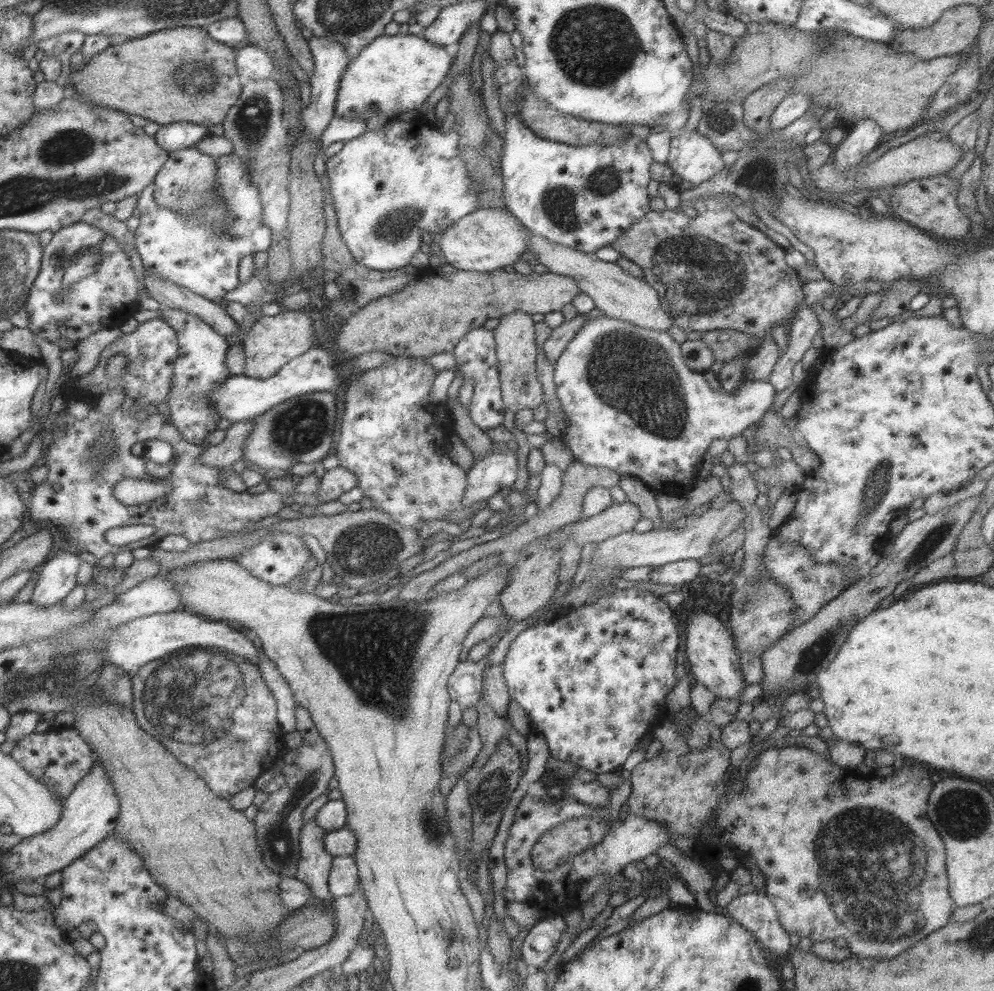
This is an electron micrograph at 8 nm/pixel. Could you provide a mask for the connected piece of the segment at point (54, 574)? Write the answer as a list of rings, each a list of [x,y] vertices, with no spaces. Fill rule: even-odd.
[[[61,550],[44,562],[39,579],[33,588],[30,601],[37,607],[57,604],[76,586],[76,574],[79,563],[78,554]]]

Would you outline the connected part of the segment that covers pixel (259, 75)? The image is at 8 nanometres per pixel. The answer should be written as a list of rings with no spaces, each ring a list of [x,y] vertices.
[[[246,45],[236,52],[236,70],[242,80],[265,80],[271,78],[274,63],[271,57],[255,45]]]

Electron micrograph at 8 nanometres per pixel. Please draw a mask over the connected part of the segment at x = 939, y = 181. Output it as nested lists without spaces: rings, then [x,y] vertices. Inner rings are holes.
[[[944,174],[927,176],[918,181],[904,181],[893,186],[890,194],[890,206],[901,220],[911,224],[936,238],[961,238],[970,230],[967,213],[956,204],[959,181]]]

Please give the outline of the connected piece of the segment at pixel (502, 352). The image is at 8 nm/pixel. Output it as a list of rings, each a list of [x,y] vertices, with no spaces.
[[[513,311],[499,318],[493,329],[495,357],[497,357],[498,379],[504,410],[516,413],[523,408],[535,408],[543,403],[543,389],[536,374],[536,350],[534,342],[534,322],[531,314]]]

